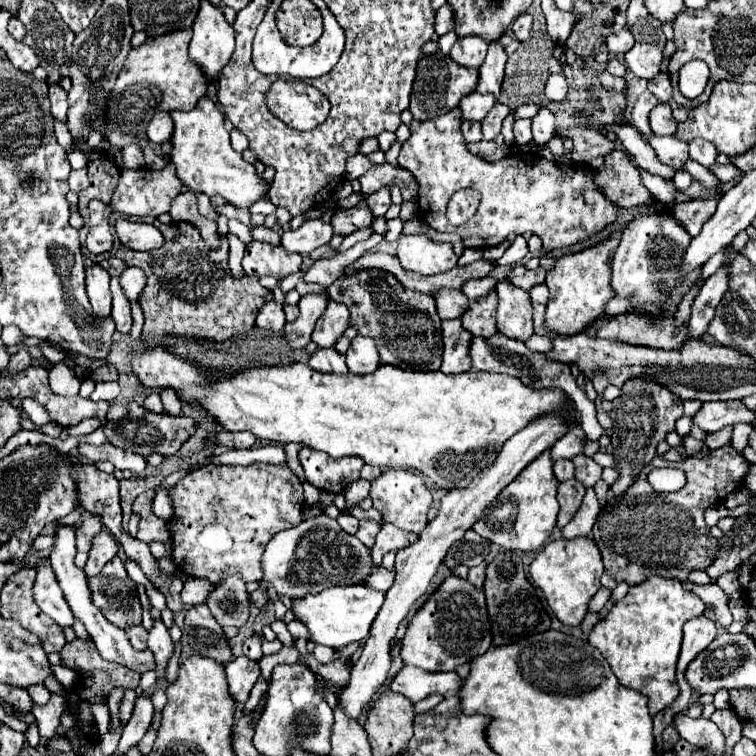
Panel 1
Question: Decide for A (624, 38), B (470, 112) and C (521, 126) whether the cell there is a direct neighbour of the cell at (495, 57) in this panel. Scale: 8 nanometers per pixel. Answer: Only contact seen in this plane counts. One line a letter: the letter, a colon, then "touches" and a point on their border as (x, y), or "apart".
A: apart
B: touches (486, 93)
C: apart

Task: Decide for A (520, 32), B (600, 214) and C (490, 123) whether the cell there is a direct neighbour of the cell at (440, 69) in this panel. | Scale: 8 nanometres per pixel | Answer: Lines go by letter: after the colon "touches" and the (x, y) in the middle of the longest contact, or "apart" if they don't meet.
A: apart
B: touches (435, 117)
C: apart

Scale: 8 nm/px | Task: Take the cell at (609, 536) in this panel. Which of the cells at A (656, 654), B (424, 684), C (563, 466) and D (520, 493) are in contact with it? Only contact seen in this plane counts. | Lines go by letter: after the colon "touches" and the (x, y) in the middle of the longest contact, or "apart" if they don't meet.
A: touches (660, 576)
B: apart
C: apart
D: apart

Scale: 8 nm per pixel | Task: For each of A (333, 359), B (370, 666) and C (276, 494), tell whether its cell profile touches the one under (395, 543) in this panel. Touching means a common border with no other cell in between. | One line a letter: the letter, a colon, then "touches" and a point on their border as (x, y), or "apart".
A: apart
B: touches (409, 544)
C: apart

